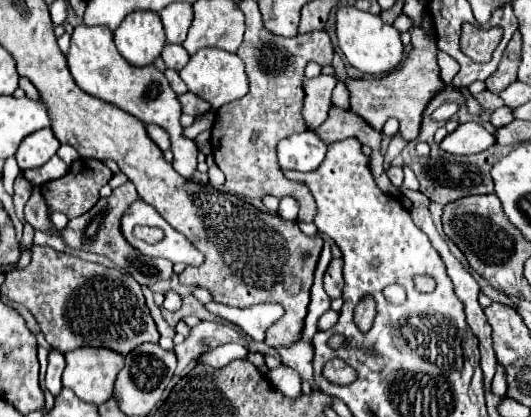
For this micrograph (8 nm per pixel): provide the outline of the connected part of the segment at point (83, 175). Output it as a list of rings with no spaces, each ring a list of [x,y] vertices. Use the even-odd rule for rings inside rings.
[[[78,158],[66,176],[46,182],[40,190],[50,212],[62,212],[68,218],[82,216],[98,202],[98,190],[108,184],[112,172],[100,160]]]

